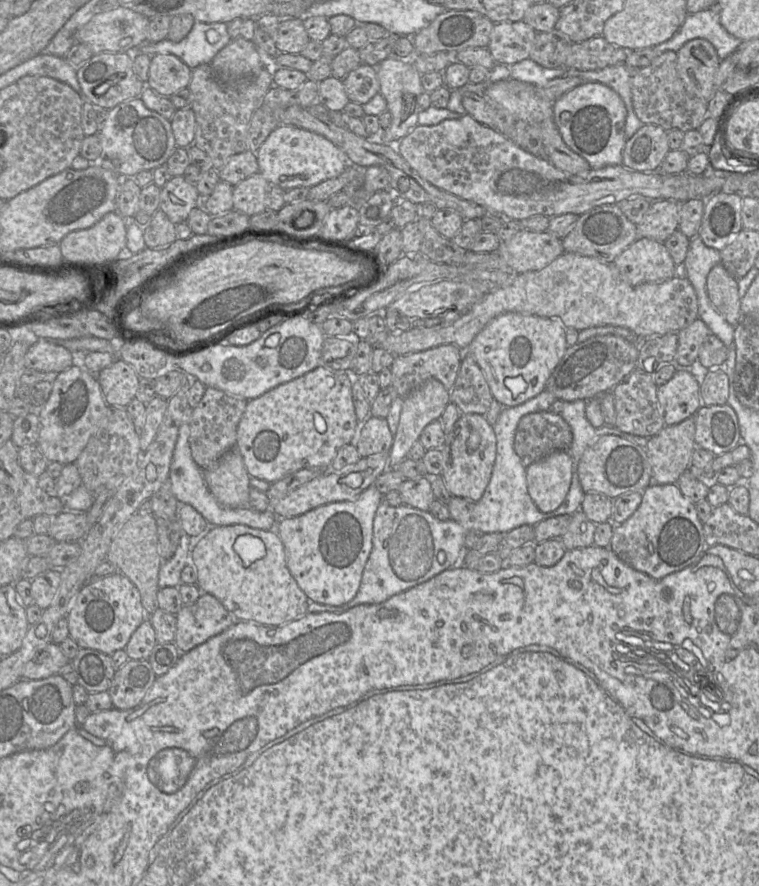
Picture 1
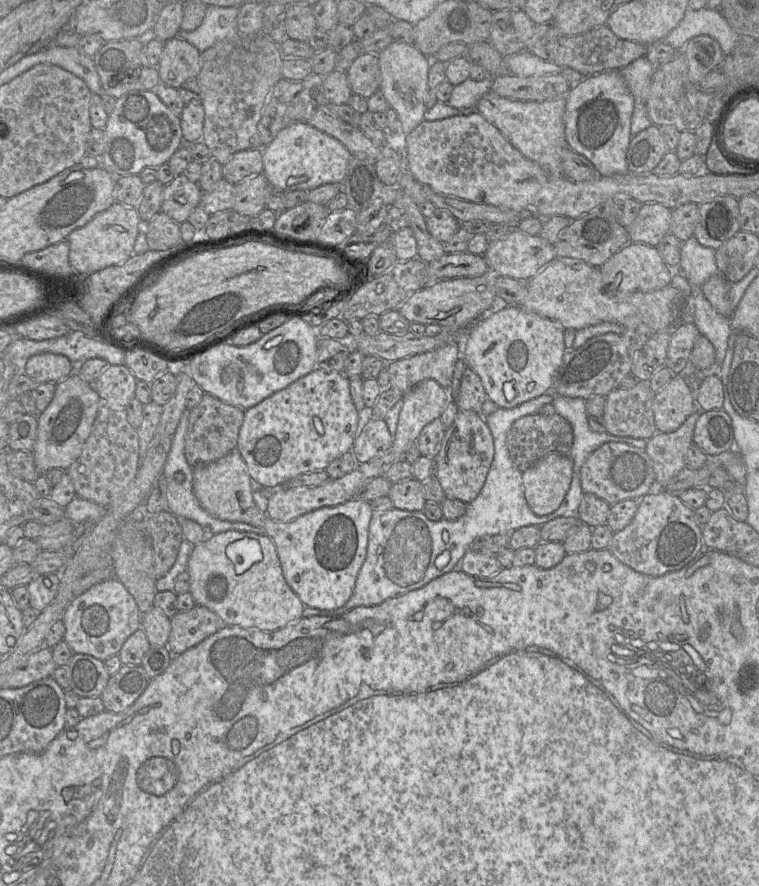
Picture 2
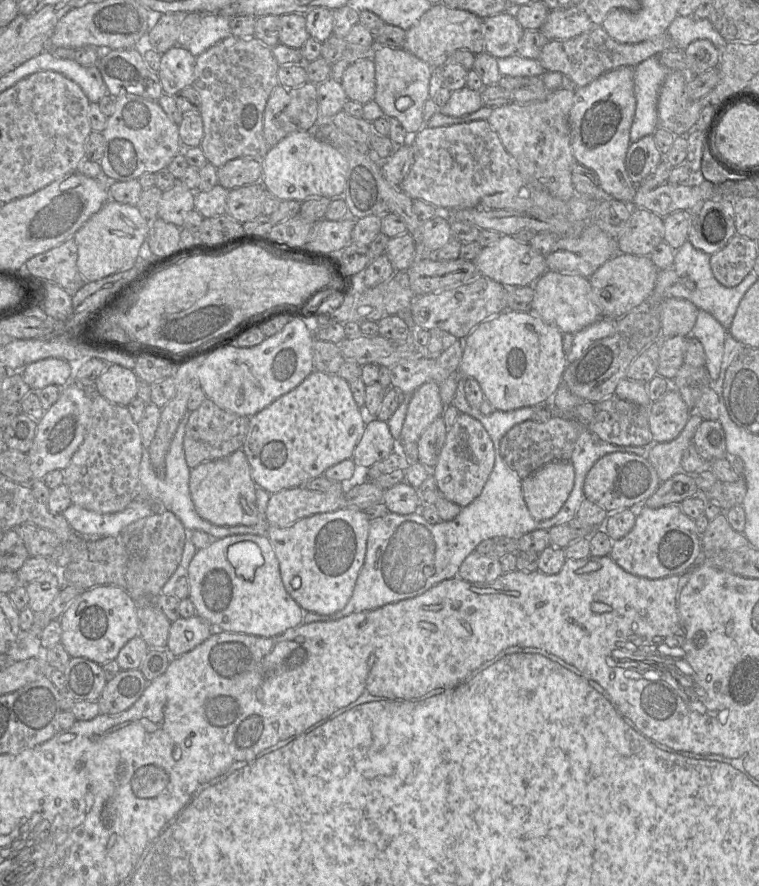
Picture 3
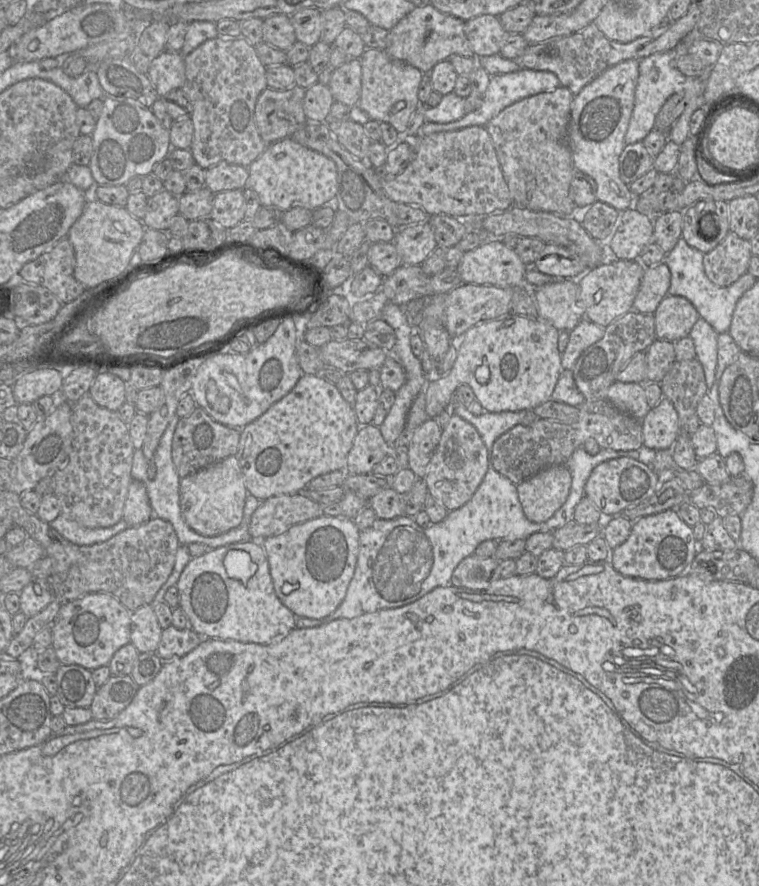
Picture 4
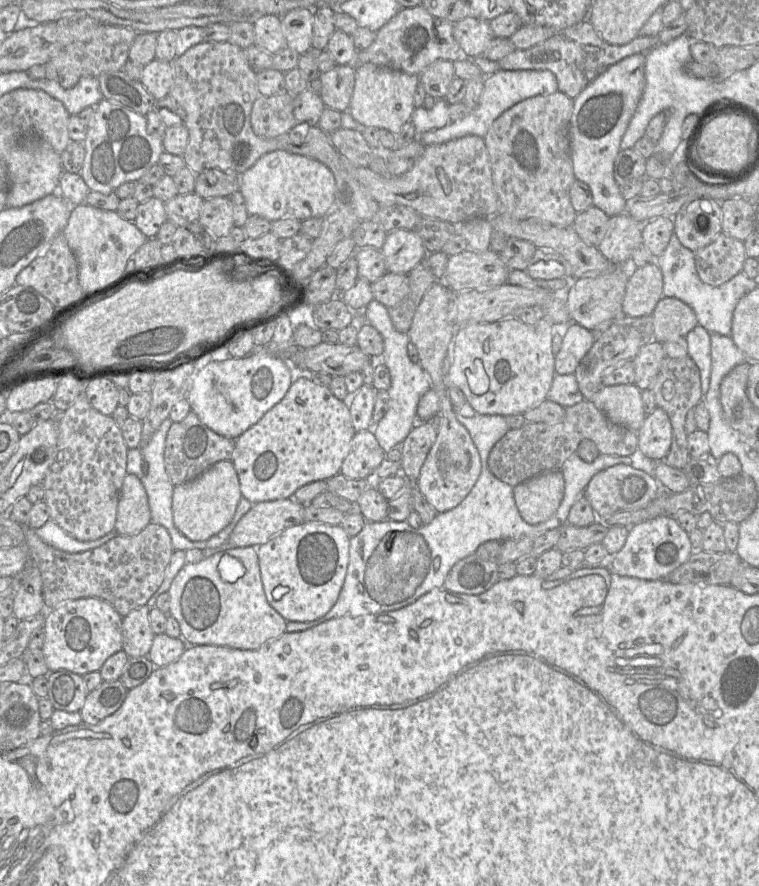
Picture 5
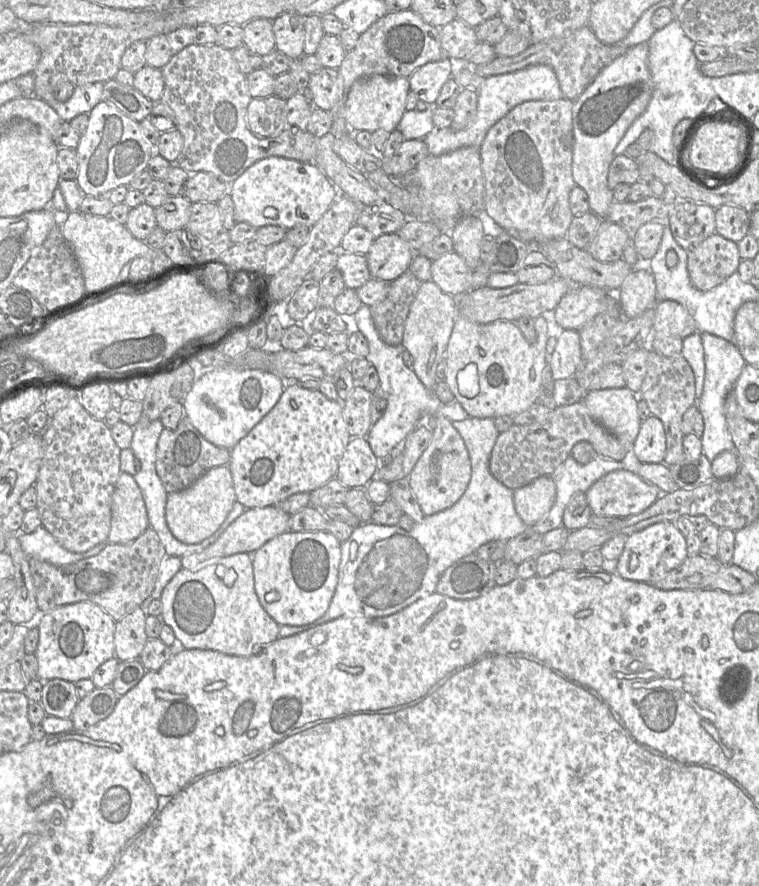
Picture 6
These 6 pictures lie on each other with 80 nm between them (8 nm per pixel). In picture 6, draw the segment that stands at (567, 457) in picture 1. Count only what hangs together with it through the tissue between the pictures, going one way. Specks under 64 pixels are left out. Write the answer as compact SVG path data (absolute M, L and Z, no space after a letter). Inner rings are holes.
M541 476L513 491L514 507L527 525L534 525L552 508L556 485L551 476Z

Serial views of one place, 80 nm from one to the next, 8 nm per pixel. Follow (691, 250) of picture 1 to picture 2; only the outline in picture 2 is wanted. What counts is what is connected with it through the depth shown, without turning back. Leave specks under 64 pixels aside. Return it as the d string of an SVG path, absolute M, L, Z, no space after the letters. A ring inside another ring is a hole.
M694 236L682 243L679 267L689 283L695 281L699 288L712 275L719 273L715 251L700 244Z

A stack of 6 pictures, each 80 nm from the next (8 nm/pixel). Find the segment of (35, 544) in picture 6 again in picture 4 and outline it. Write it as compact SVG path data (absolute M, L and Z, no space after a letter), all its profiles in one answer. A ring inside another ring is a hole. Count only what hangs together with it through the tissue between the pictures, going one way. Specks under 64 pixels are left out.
M61 513L49 524L65 539L77 545L92 545L104 542L128 528L127 523L122 519L111 527L87 528Z

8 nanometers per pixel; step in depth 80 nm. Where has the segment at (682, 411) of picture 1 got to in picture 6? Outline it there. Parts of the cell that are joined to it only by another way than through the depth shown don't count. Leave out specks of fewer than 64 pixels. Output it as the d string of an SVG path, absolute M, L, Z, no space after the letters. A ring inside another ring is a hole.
M651 415L641 423L632 448L641 463L661 463L664 461L666 434L659 418Z

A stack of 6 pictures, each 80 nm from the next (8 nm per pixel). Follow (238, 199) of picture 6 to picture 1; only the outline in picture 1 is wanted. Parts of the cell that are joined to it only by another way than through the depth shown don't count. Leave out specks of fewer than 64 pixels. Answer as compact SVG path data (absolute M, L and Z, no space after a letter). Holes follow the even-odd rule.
M280 124L254 152L259 173L270 183L288 191L297 187L313 187L338 177L349 164L346 154L326 137L292 125Z

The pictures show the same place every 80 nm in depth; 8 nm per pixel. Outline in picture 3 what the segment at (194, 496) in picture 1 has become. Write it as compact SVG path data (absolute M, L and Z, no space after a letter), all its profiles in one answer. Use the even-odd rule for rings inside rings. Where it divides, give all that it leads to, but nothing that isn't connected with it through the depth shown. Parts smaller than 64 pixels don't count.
M186 411L179 422L174 437L171 441L169 450L165 456L164 468L159 470L159 473L156 472L150 461L148 448L144 448L139 466L139 480L143 486L143 495L150 498L159 498L162 501L164 508L168 511L171 511L180 520L186 531L202 530L211 535L213 540L237 534L265 535L268 526L265 518L265 510L271 494L263 488L258 487L261 512L260 522L256 525L217 526L204 520L196 512L189 490L190 469L186 463L183 451L183 438L189 413L189 411Z

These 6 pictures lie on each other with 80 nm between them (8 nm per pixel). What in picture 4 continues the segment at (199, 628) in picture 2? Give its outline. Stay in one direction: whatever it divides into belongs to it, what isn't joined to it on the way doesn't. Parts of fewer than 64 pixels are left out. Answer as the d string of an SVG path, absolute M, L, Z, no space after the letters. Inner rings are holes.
M173 625L163 630L157 654L163 661L180 658L196 648L203 638L192 628L178 629Z

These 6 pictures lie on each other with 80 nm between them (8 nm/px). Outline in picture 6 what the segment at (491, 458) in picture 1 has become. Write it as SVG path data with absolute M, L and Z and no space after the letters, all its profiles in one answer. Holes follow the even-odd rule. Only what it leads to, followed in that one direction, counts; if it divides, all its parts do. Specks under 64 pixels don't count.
M442 415L433 416L436 419L436 427L432 440L407 476L425 516L453 506L464 494L472 473L468 450L452 421Z

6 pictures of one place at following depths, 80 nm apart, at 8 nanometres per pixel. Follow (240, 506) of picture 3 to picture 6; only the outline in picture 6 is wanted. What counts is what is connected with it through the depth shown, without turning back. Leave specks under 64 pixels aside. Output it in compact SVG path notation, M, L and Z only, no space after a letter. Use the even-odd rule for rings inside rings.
M229 466L213 467L188 488L168 494L165 510L168 527L180 542L198 544L210 537L221 526L236 500Z

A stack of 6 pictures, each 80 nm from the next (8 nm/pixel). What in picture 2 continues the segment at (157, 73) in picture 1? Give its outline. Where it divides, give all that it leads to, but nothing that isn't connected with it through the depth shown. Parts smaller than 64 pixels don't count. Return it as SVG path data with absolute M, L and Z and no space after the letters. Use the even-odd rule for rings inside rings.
M174 36L164 43L157 69L160 82L177 89L200 73L200 51L179 36Z

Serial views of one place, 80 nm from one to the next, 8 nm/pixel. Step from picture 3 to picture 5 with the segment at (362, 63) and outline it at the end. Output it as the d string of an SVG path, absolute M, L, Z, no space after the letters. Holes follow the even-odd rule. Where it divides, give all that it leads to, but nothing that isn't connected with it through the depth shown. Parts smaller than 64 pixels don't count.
M351 64L336 65L319 76L319 95L325 107L340 111L348 110L354 90L356 67Z

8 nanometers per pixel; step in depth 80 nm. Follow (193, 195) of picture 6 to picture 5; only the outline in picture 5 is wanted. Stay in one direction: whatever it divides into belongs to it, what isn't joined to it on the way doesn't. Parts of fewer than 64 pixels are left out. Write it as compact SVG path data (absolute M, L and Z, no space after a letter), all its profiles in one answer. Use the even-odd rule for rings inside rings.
M205 169L196 175L194 192L204 199L229 197L239 190L239 175Z

